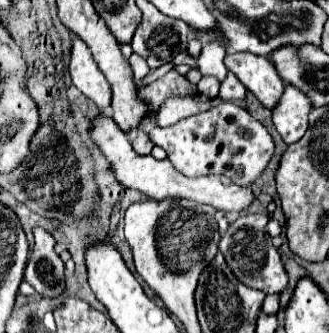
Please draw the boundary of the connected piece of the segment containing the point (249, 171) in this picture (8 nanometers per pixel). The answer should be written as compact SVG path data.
M221 102L207 112L183 118L171 128L155 126L149 136L155 146L161 146L167 152L171 164L185 176L223 174L239 186L251 186L267 168L275 150L265 126L259 124L247 110L231 102Z

